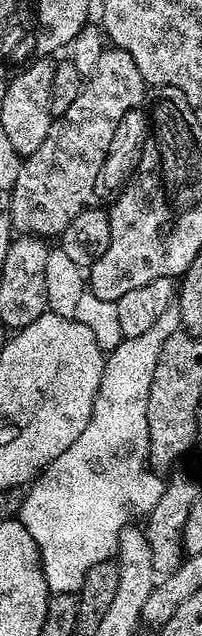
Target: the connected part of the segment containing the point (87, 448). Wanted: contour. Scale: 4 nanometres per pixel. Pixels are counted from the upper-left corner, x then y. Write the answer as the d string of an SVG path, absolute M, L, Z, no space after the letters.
M176 304L167 308L155 325L143 336L122 338L118 346L108 351L103 380L95 396L95 408L87 428L79 432L75 444L63 452L63 456L45 467L28 487L21 505L19 520L31 532L37 550L41 554L41 567L53 594L77 594L83 580L95 564L110 561L117 553L117 541L123 528L134 520L147 516L159 496L163 496L166 479L154 472L149 465L149 433L147 432L147 396L151 392L151 380L155 376L155 364L159 364L159 352L176 330L181 329L181 317Z

